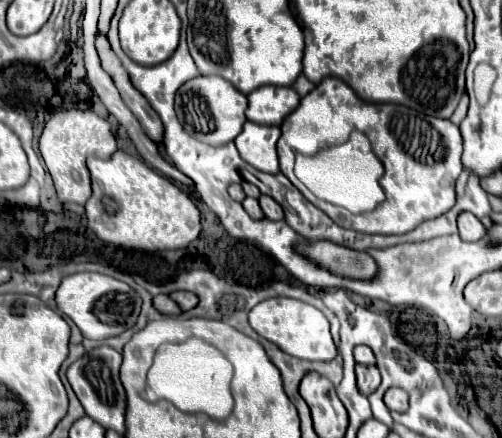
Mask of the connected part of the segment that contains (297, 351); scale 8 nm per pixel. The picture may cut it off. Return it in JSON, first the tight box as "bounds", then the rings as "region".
{"bounds":[250,299,338,361],"region":[[[266,299],[250,311],[250,327],[264,339],[278,345],[284,353],[306,361],[332,361],[338,355],[330,335],[328,319],[316,307],[296,299]]]}

